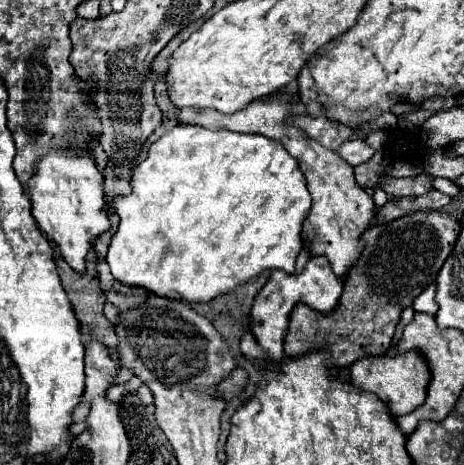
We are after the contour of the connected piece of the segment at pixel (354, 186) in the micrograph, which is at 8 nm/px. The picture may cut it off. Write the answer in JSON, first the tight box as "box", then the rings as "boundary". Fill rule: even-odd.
{"box":[178,91,376,277],"boundary":[[[278,91],[262,101],[254,101],[246,109],[236,111],[232,115],[218,113],[216,109],[198,109],[198,111],[180,109],[178,111],[178,119],[182,123],[200,125],[212,131],[230,129],[238,133],[258,133],[282,143],[282,147],[298,161],[306,177],[306,187],[312,197],[310,213],[306,213],[306,221],[302,225],[302,243],[304,247],[308,245],[310,259],[316,255],[326,255],[336,277],[346,277],[346,273],[350,271],[350,265],[354,265],[354,261],[358,259],[358,253],[362,253],[362,233],[372,225],[376,207],[372,197],[368,197],[366,191],[356,183],[354,167],[348,165],[334,151],[310,139],[304,129],[298,129],[296,125],[288,123],[292,115],[294,113],[290,109],[290,97],[284,91]]]}

